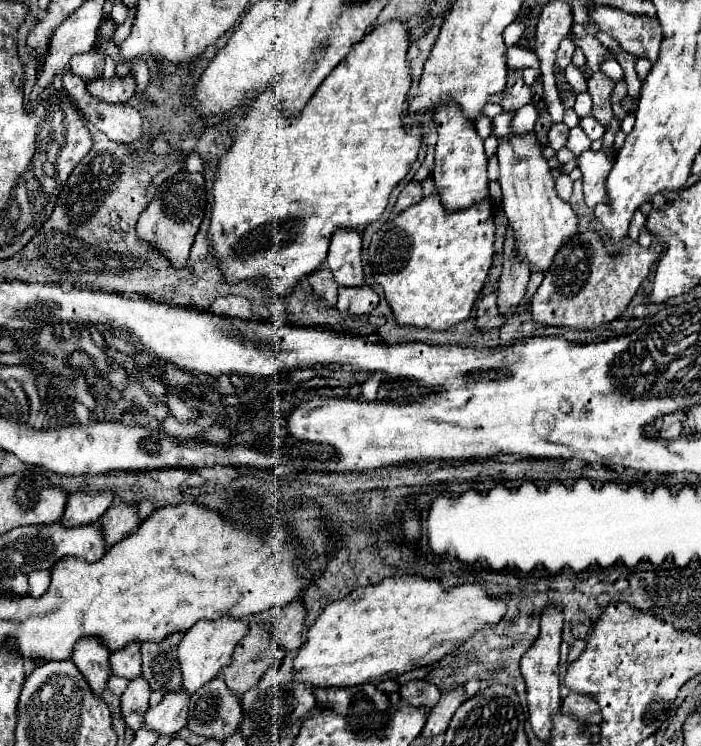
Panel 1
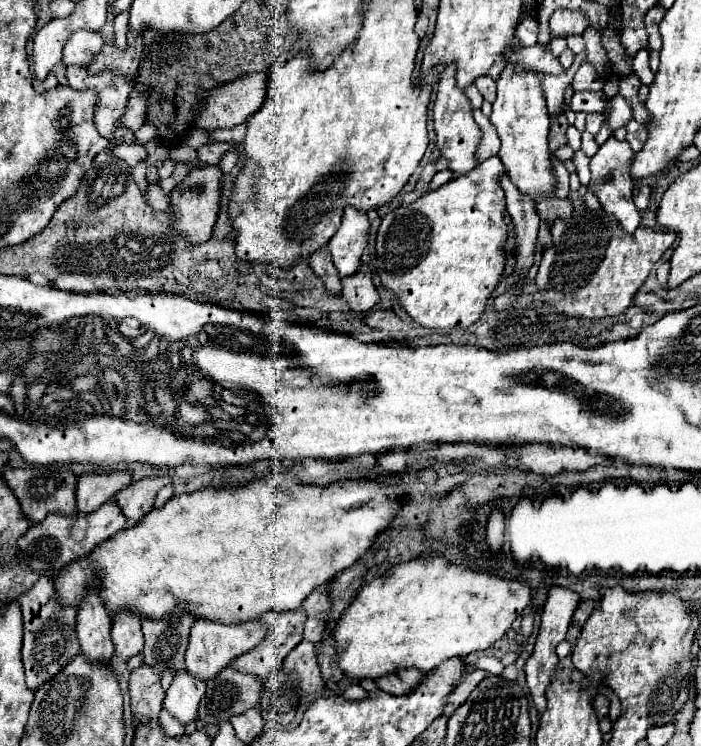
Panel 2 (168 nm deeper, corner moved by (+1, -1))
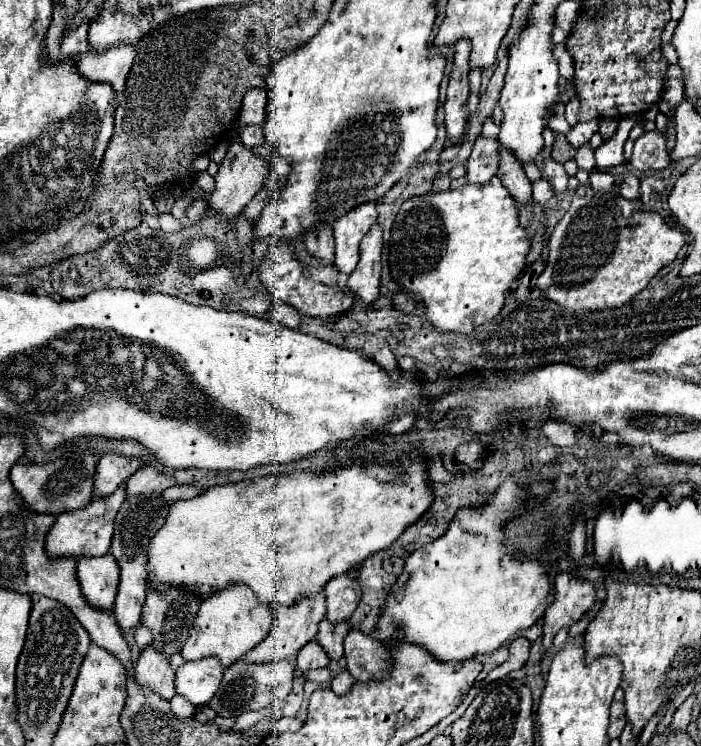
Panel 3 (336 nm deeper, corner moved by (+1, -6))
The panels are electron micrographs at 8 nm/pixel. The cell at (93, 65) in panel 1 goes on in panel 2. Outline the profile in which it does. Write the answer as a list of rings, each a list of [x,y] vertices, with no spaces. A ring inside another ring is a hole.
[[[74,31],[74,35],[68,37],[64,49],[62,49],[62,61],[66,65],[88,65],[90,59],[98,53],[98,47],[102,47],[102,37],[96,31]]]

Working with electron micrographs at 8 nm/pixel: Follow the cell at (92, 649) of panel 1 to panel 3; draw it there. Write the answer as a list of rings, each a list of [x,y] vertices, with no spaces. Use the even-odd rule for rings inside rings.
[[[112,554],[102,558],[80,558],[78,560],[78,582],[84,600],[98,610],[112,612],[114,598],[118,592],[118,564]]]

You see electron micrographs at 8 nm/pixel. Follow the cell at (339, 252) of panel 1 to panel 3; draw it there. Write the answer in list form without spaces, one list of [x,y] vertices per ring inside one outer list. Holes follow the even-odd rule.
[[[374,202],[362,204],[352,208],[346,216],[338,218],[334,222],[334,240],[336,240],[336,258],[334,264],[340,272],[350,274],[354,272],[358,264],[360,254],[360,242],[366,236],[366,232],[376,224],[376,208]]]

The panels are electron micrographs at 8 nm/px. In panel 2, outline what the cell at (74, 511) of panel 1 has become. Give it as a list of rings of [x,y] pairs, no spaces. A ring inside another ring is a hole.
[[[110,471],[110,473],[86,473],[78,479],[76,503],[80,513],[92,513],[114,497],[122,487],[132,483],[130,471]]]

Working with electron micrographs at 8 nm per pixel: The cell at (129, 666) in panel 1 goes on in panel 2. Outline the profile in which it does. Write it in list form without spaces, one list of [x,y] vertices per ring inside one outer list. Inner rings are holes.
[[[118,611],[112,617],[112,641],[116,645],[116,653],[124,659],[140,653],[144,647],[140,615],[134,611]]]

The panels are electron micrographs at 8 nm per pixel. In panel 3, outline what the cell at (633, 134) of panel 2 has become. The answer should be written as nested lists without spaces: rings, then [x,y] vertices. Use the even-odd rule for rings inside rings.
[[[658,130],[644,132],[640,138],[636,138],[630,164],[640,172],[662,170],[668,166],[668,152]]]

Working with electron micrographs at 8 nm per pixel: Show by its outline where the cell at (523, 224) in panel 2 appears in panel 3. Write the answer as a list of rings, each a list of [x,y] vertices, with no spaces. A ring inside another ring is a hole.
[[[500,148],[498,178],[520,208],[532,202],[532,184],[528,182],[522,164],[518,164],[518,160],[510,152],[506,152],[506,148]]]

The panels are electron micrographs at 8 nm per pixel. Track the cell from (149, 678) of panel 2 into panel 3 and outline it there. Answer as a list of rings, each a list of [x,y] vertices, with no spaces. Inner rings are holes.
[[[148,646],[134,668],[134,678],[142,688],[150,688],[164,700],[170,700],[174,692],[174,672],[166,658],[162,658],[152,646]]]

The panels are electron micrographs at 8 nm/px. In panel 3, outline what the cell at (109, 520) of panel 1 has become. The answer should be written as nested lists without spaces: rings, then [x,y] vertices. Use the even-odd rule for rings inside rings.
[[[144,466],[140,468],[134,476],[130,476],[130,480],[126,482],[126,496],[128,498],[134,498],[134,496],[148,496],[148,494],[160,494],[164,492],[166,488],[174,486],[174,478],[150,468],[150,466]]]

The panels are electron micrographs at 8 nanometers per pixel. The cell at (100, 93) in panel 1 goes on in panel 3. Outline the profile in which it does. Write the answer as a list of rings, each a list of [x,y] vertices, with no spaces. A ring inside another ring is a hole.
[[[104,8],[100,12],[98,20],[90,24],[90,30],[88,30],[90,46],[96,52],[104,52],[106,48],[112,48],[114,44],[132,44],[134,46],[148,30],[146,22],[142,22],[146,16],[148,16],[148,12],[142,14],[140,18],[132,18],[132,16],[122,14],[120,10]]]

